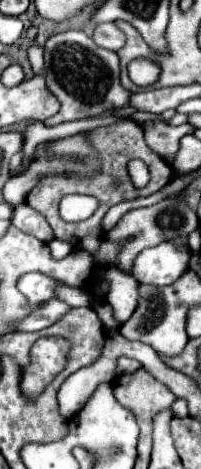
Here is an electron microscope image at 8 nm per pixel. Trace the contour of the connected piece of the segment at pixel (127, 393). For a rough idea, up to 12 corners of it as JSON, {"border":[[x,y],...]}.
{"border":[[145,369],[119,375],[113,395],[141,429],[177,399]]}

